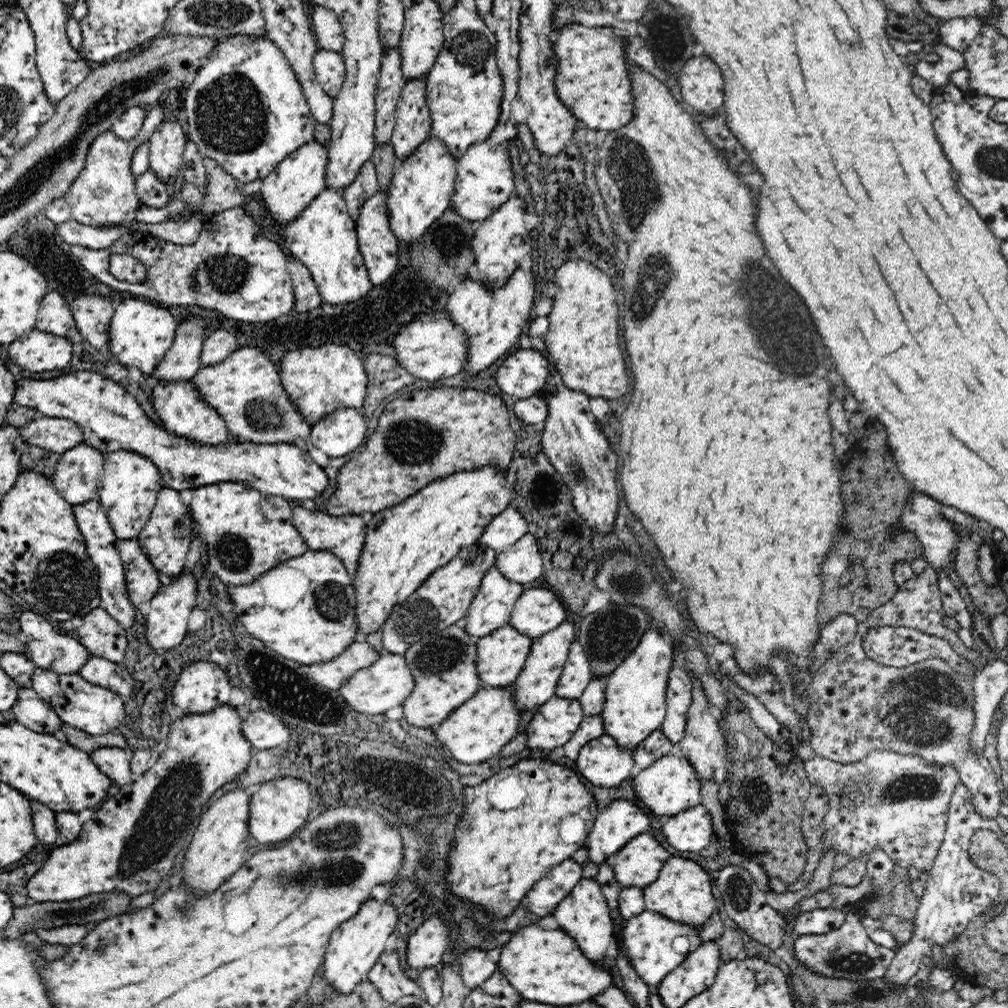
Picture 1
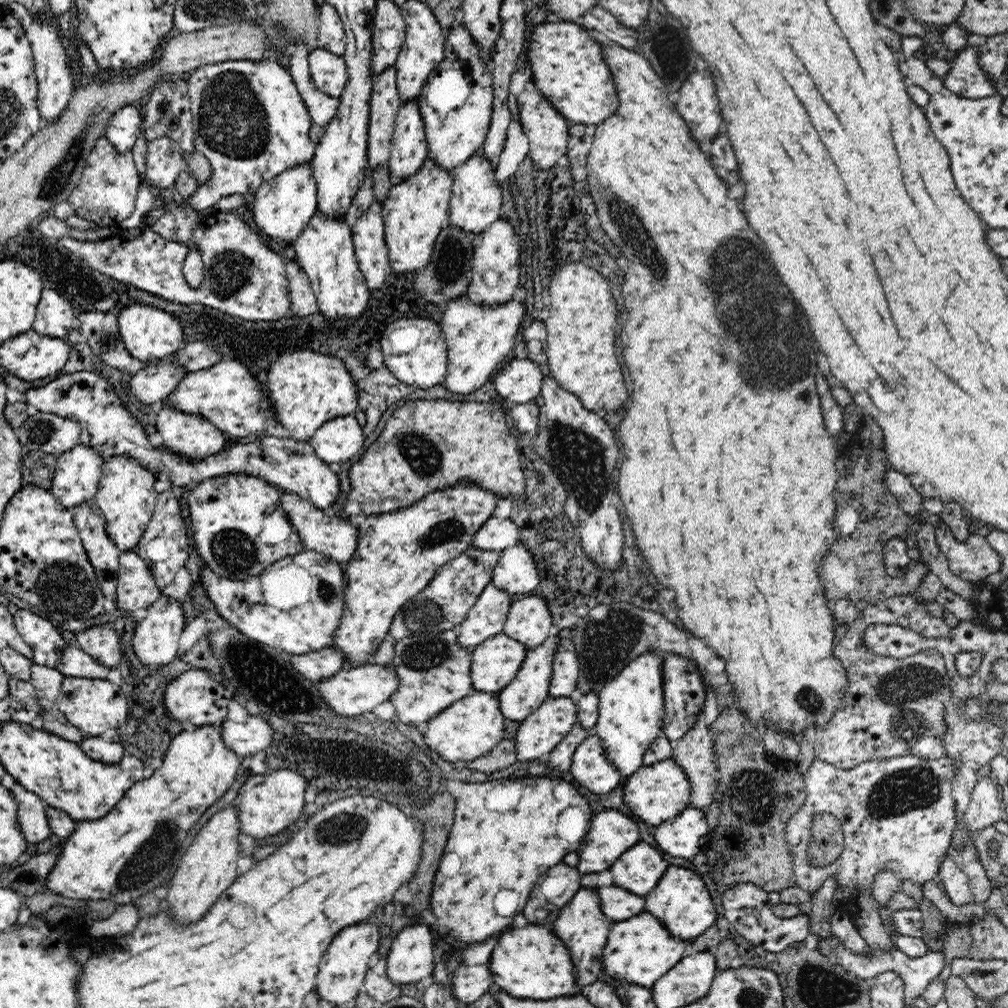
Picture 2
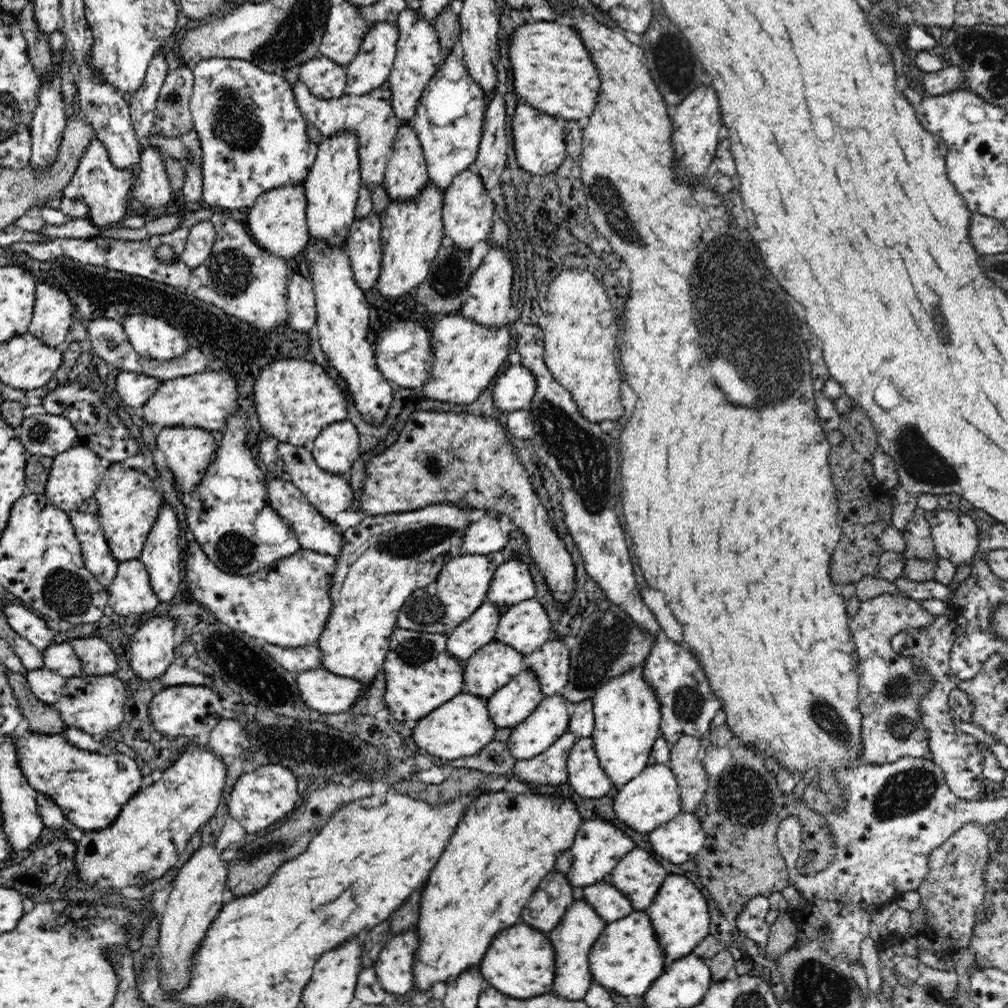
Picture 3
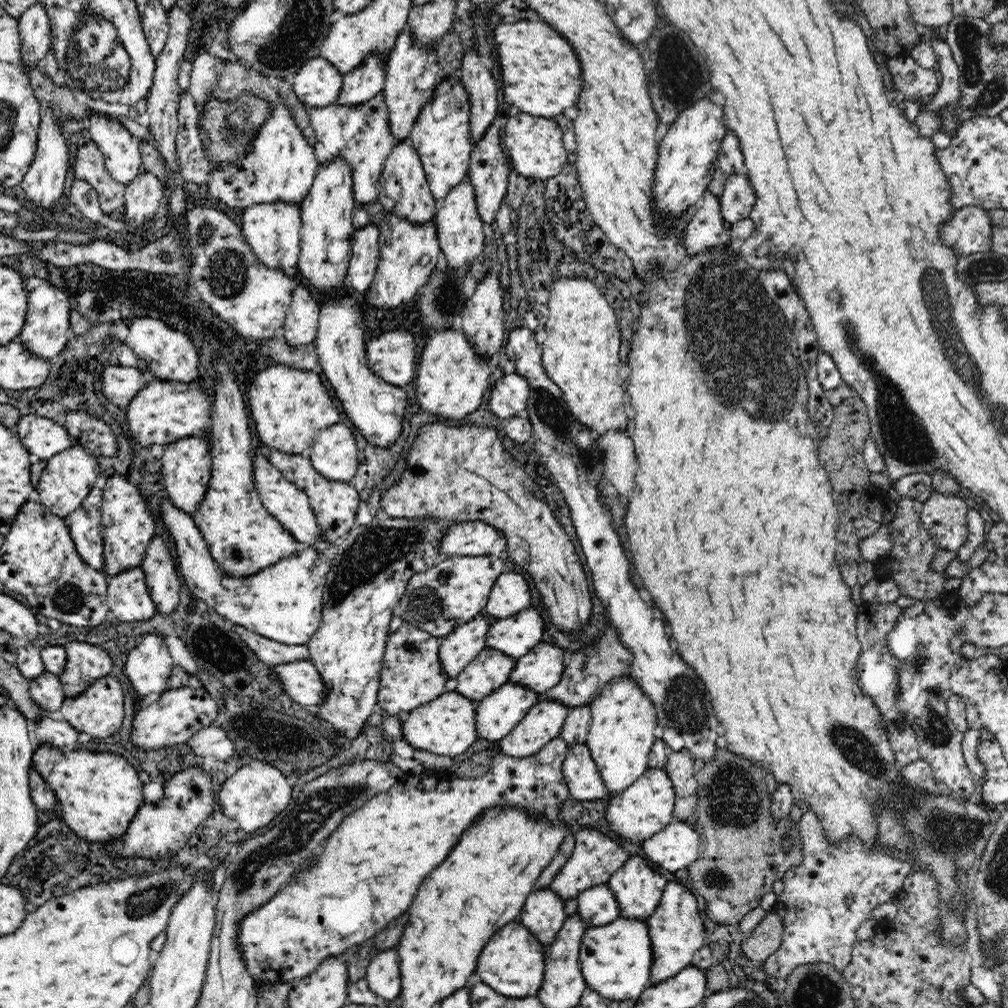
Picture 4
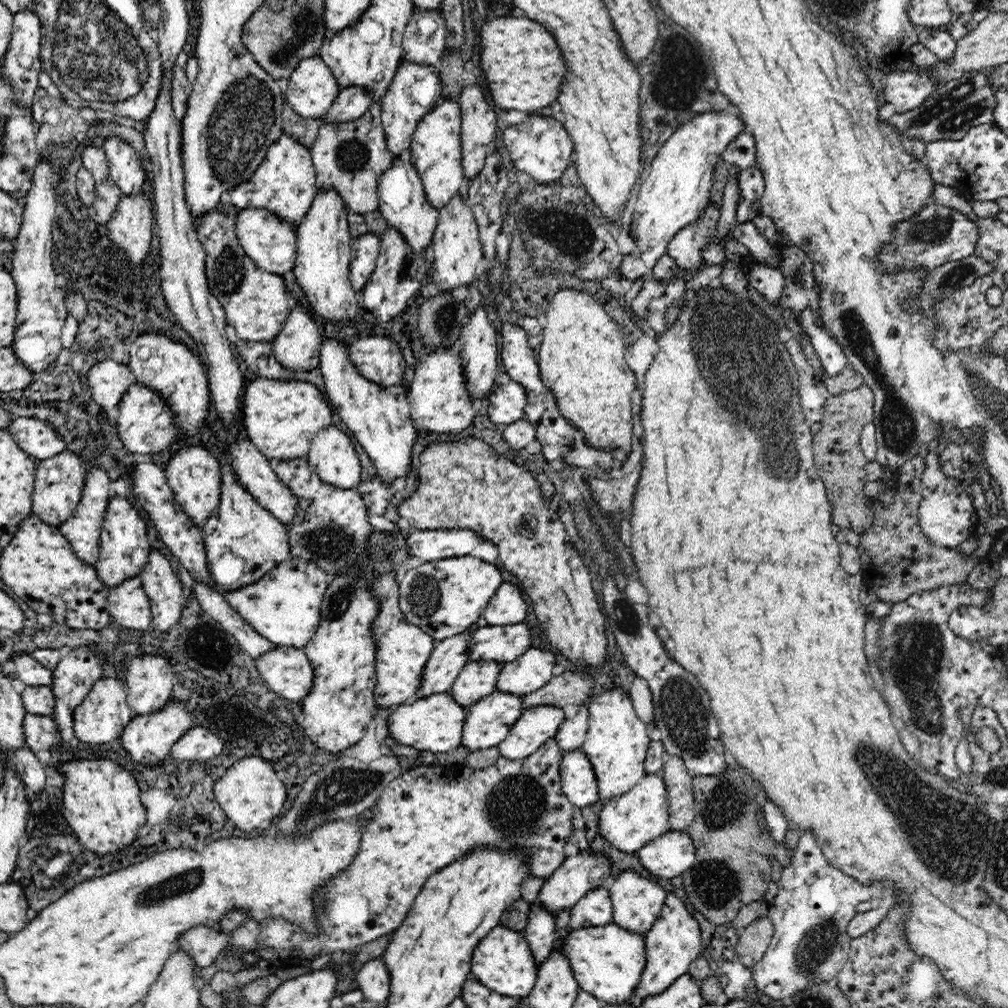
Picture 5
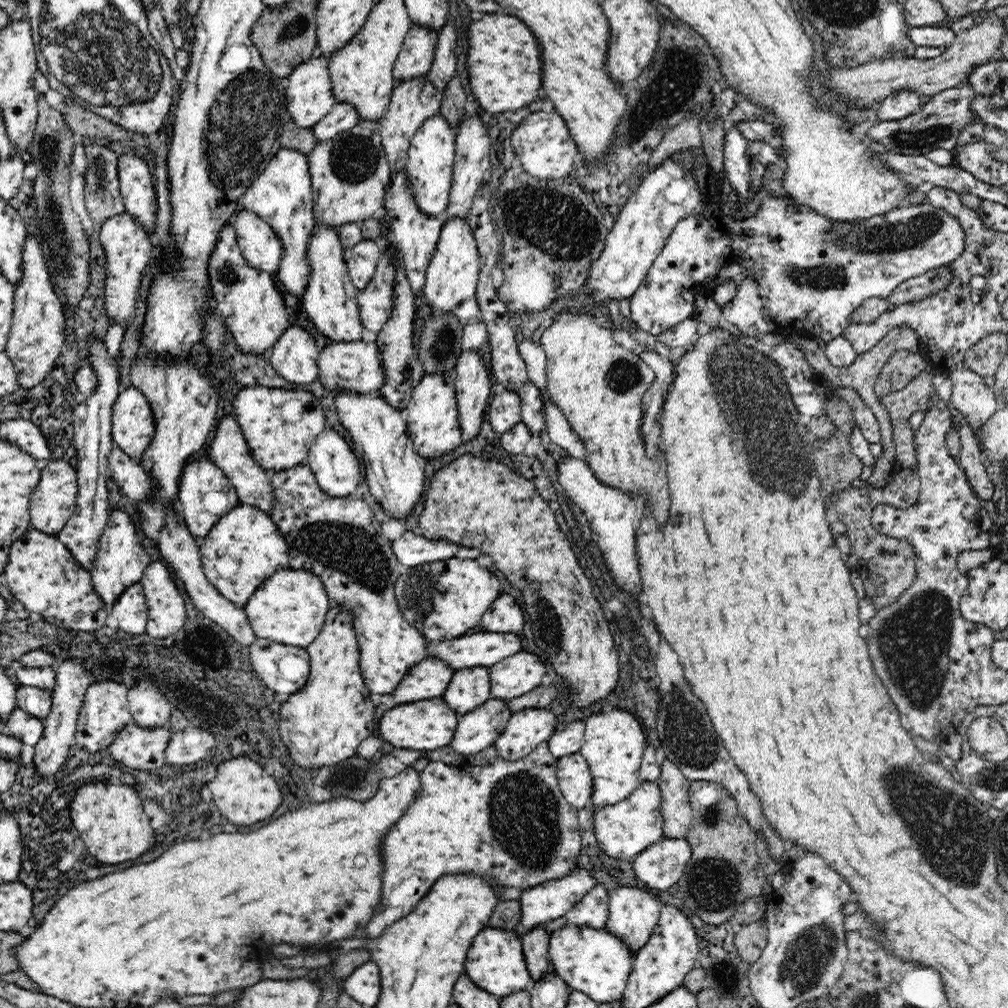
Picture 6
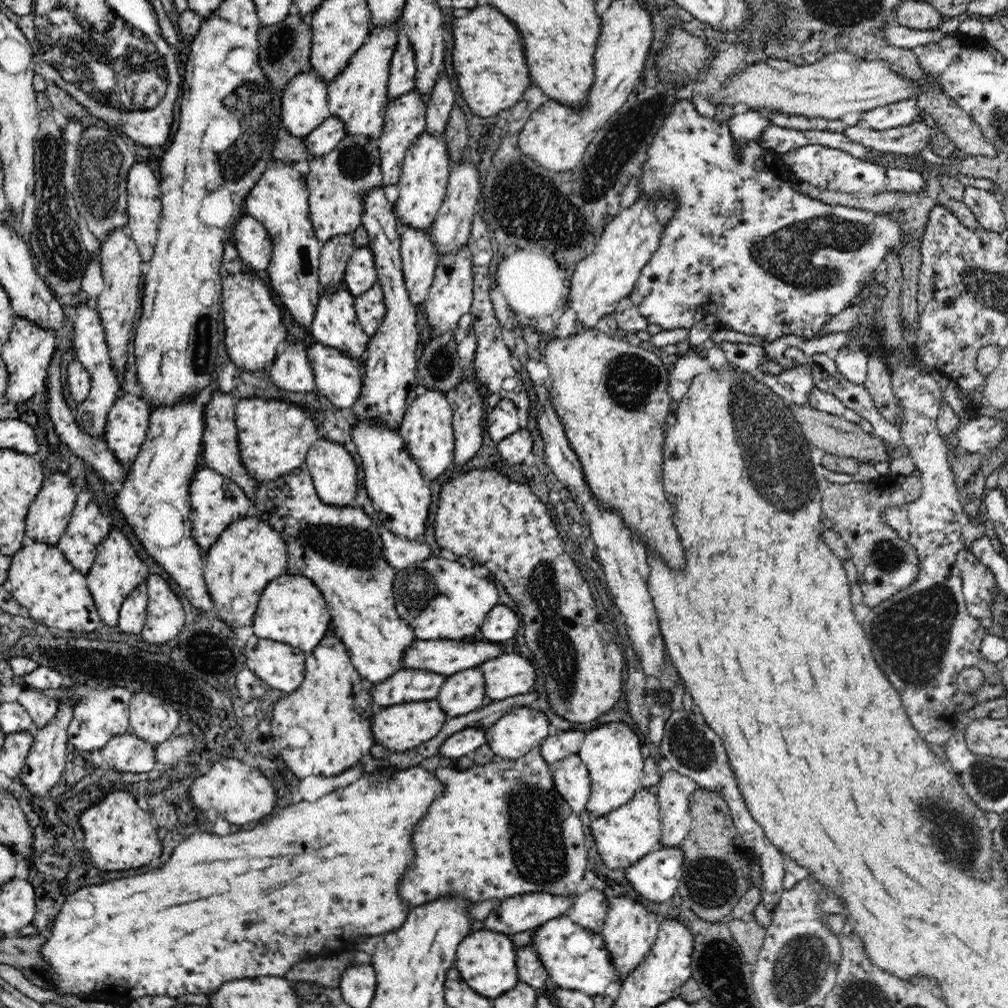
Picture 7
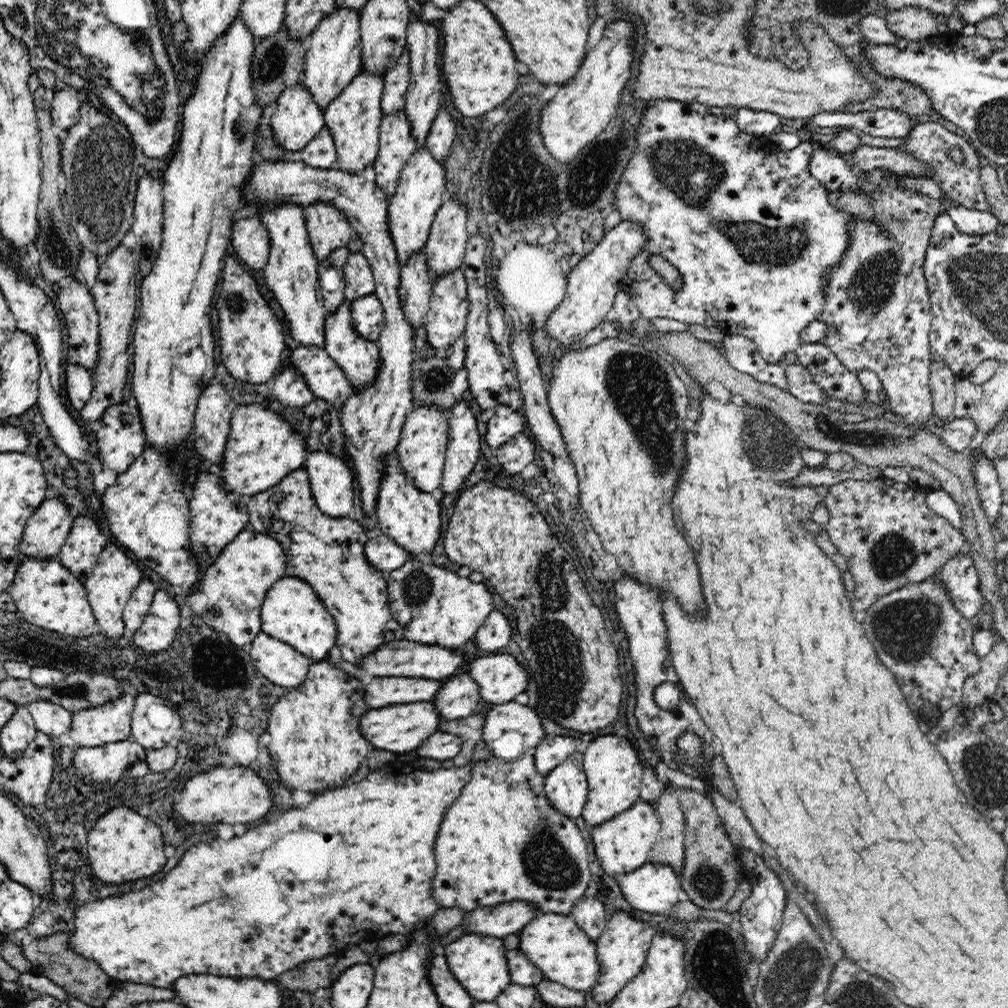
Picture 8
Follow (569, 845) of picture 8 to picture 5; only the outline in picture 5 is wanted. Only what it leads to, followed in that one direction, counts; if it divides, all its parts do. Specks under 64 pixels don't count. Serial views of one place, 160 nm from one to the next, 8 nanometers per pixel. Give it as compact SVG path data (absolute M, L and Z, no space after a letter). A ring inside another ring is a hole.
M555 738L548 739L536 752L529 754L526 758L510 760L505 756L500 755L493 766L486 768L486 770L472 770L467 767L459 767L455 771L447 769L442 765L438 764L435 766L416 766L409 771L406 771L399 778L388 784L387 788L383 790L383 793L376 800L374 806L371 806L364 814L361 816L362 824L362 842L356 850L356 856L352 858L352 862L348 866L344 866L346 870L342 870L336 878L332 878L330 882L318 886L312 894L310 894L310 899L312 899L312 905L316 909L316 923L317 932L308 933L304 927L296 925L295 922L290 922L287 918L282 918L281 916L272 916L272 918L264 918L260 920L259 927L260 933L258 933L258 942L256 942L255 951L258 951L259 957L262 960L268 962L268 966L273 966L277 968L279 965L291 965L292 963L303 963L304 964L320 964L324 960L328 959L336 953L344 953L352 950L357 950L361 945L372 942L395 931L402 925L404 918L408 914L409 909L412 908L414 900L416 900L418 892L422 890L424 882L430 874L434 874L438 870L442 870L444 866L452 864L452 862L458 860L458 858L463 857L464 854L470 853L470 850L476 848L476 846L491 846L492 848L499 848L499 850L506 850L506 848L527 848L531 855L529 856L529 874L530 876L545 876L549 877L561 864L564 862L564 844L566 840L570 838L572 834L572 824L570 824L570 818L574 814L575 807L567 799L564 791L561 789L560 783L560 766L563 759L562 750Z

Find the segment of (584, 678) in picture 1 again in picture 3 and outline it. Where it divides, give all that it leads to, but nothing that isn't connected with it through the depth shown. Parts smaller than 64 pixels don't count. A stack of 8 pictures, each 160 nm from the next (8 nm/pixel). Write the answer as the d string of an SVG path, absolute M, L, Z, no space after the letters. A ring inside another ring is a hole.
M552 638L546 642L539 650L525 656L525 668L534 671L536 678L539 678L542 693L545 697L562 695L564 688L569 681L569 671L571 668L570 650L566 644L557 638Z

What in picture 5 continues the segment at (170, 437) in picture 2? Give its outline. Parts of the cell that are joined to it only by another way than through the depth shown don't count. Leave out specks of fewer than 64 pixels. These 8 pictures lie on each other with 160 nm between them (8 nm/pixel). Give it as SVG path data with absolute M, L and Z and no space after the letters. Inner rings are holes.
M178 444L168 459L165 475L178 504L194 524L202 526L206 518L215 512L216 506L220 502L220 465L218 465L218 459L202 445Z

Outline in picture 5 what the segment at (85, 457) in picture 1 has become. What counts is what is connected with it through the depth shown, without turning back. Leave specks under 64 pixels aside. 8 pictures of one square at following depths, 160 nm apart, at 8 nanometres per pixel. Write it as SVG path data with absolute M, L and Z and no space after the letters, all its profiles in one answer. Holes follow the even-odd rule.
M64 450L35 465L35 485L32 493L32 512L44 522L59 526L74 514L83 495L88 466L71 450Z

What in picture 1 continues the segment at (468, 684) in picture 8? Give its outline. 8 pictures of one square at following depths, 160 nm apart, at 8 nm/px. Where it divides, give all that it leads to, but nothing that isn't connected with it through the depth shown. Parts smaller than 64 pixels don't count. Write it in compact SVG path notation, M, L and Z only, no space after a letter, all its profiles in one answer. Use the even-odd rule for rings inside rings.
M506 625L477 642L479 680L482 686L509 686L518 678L528 660L534 640Z

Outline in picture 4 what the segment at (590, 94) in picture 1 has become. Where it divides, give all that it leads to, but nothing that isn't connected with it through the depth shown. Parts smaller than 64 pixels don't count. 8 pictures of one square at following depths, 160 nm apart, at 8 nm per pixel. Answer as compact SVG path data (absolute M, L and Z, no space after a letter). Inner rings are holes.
M511 21L500 23L494 29L494 40L498 46L498 58L504 78L504 100L522 112L544 118L555 118L564 115L564 111L577 106L582 92L582 68L573 46L566 37L562 38L553 26L540 21Z

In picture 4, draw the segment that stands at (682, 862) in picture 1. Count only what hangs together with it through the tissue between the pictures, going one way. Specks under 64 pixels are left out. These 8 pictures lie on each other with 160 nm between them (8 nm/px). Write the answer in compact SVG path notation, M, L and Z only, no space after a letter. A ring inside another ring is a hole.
M668 882L664 888L662 898L656 906L656 910L649 914L645 922L649 930L649 937L653 950L653 965L651 966L651 983L653 985L678 974L685 966L690 964L695 952L704 946L706 936L704 919L702 914L704 906L700 898L694 898L693 889L684 882ZM656 956L656 958L654 958Z

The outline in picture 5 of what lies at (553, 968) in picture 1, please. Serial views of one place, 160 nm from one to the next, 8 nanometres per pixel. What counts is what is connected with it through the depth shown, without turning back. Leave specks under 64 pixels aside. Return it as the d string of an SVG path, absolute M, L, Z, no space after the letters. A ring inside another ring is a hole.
M503 925L482 939L472 956L472 972L490 990L504 996L528 996L536 984L538 966L522 931L508 930Z

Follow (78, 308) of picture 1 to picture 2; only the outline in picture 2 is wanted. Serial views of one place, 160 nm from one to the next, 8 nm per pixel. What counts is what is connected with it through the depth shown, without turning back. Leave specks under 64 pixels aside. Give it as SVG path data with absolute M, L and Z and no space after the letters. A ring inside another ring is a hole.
M92 310L78 314L75 320L83 340L114 372L124 369L136 372L150 364L128 355L118 330L116 311Z

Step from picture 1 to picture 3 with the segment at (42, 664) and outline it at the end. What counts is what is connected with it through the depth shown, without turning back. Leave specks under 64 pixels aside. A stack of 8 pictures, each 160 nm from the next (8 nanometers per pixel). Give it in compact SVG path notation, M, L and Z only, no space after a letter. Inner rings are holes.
M8 604L5 613L10 627L42 654L55 643L55 636L44 618L38 617L29 607Z

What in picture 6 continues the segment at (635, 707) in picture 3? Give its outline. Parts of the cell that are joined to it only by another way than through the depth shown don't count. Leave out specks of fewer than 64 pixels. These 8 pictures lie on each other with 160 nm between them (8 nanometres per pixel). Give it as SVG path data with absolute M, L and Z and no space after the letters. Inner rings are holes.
M610 707L608 712L593 712L584 721L584 742L579 752L587 760L593 777L593 805L602 807L628 798L642 782L641 760L648 744L642 721L622 707Z

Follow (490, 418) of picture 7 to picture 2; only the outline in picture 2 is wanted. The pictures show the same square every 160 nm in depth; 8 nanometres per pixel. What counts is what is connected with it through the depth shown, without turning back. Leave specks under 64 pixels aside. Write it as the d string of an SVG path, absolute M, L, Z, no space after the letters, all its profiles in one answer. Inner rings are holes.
M515 357L495 375L498 396L510 404L532 402L540 394L544 377L537 362Z

